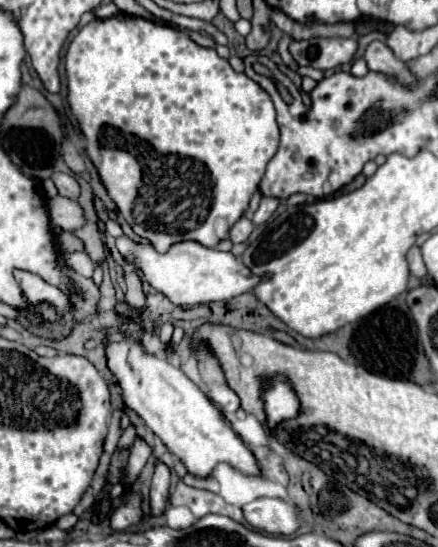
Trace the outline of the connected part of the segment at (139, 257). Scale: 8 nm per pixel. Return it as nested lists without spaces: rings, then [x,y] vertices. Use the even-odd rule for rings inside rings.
[[[121,235],[117,239],[117,249],[123,257],[135,263],[139,271],[143,271],[145,279],[151,287],[167,295],[175,305],[199,305],[209,301],[227,301],[235,295],[243,295],[253,291],[261,281],[259,275],[247,271],[243,261],[233,253],[223,253],[217,249],[207,249],[195,241],[185,241],[173,245],[167,253],[157,253],[151,243],[133,243],[129,237]]]

